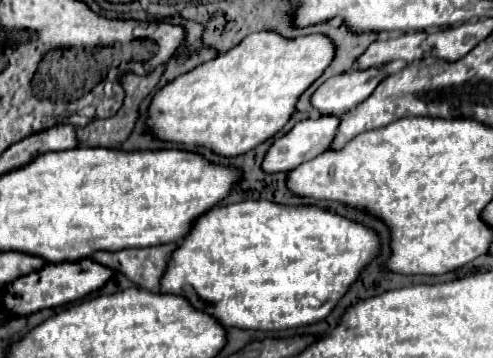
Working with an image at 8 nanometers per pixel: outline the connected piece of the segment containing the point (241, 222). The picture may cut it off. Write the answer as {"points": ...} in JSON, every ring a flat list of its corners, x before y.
{"points":[[250,200,212,208,200,216,170,254,158,292,188,298,194,308,210,314,224,328,262,332,302,328,324,320,376,254,378,236,374,230,354,224,334,212,316,206,288,208,268,200]]}

